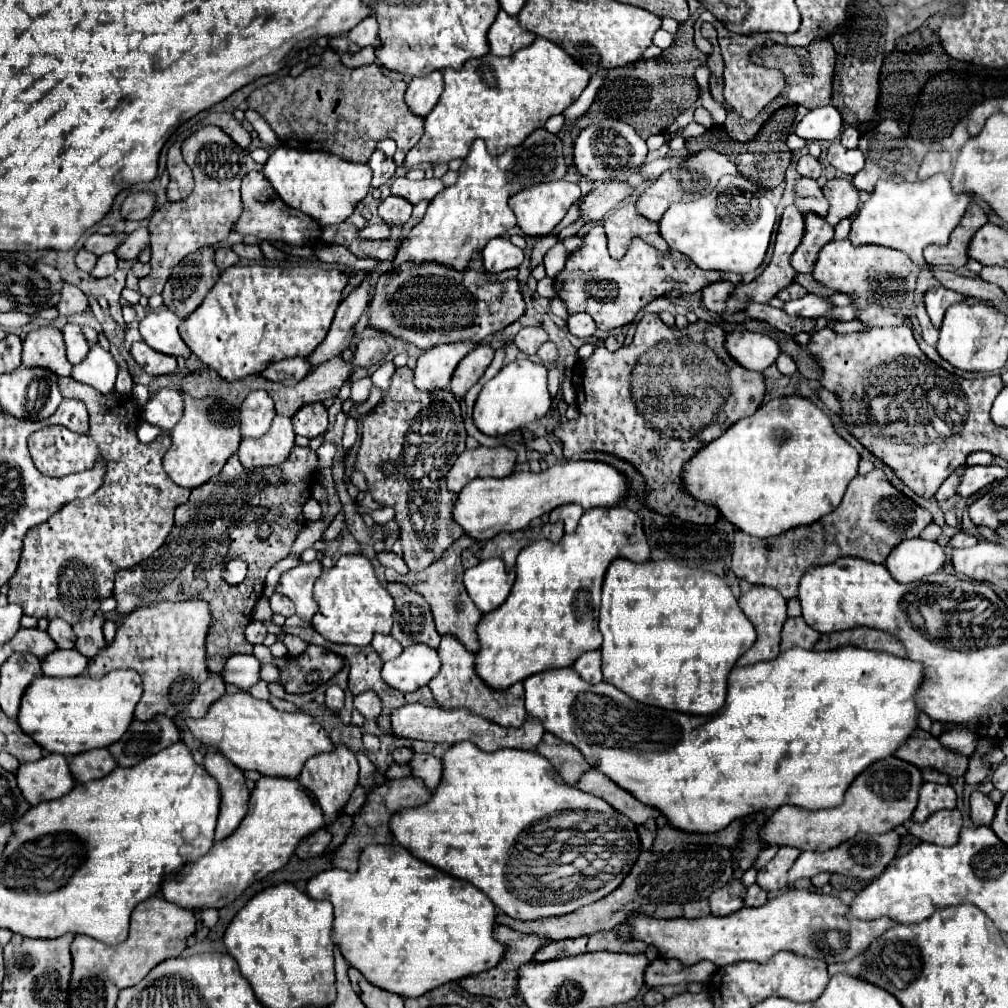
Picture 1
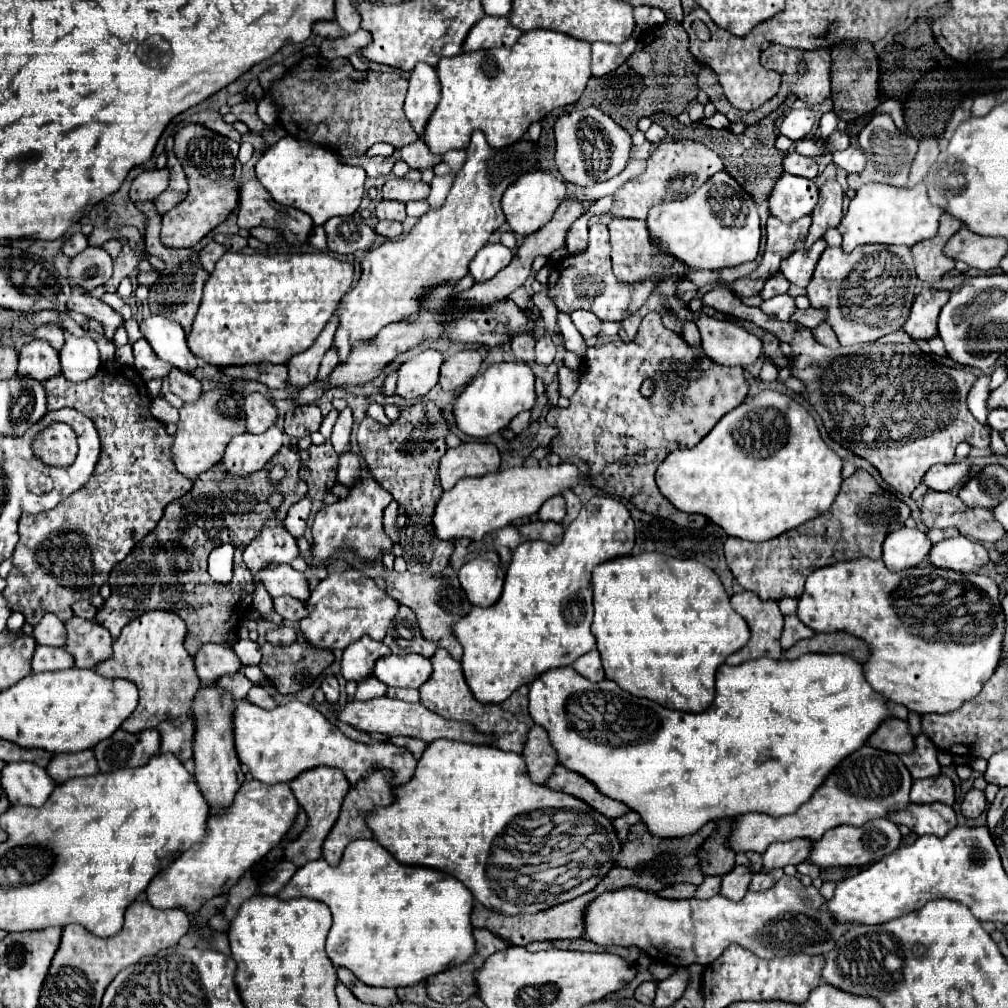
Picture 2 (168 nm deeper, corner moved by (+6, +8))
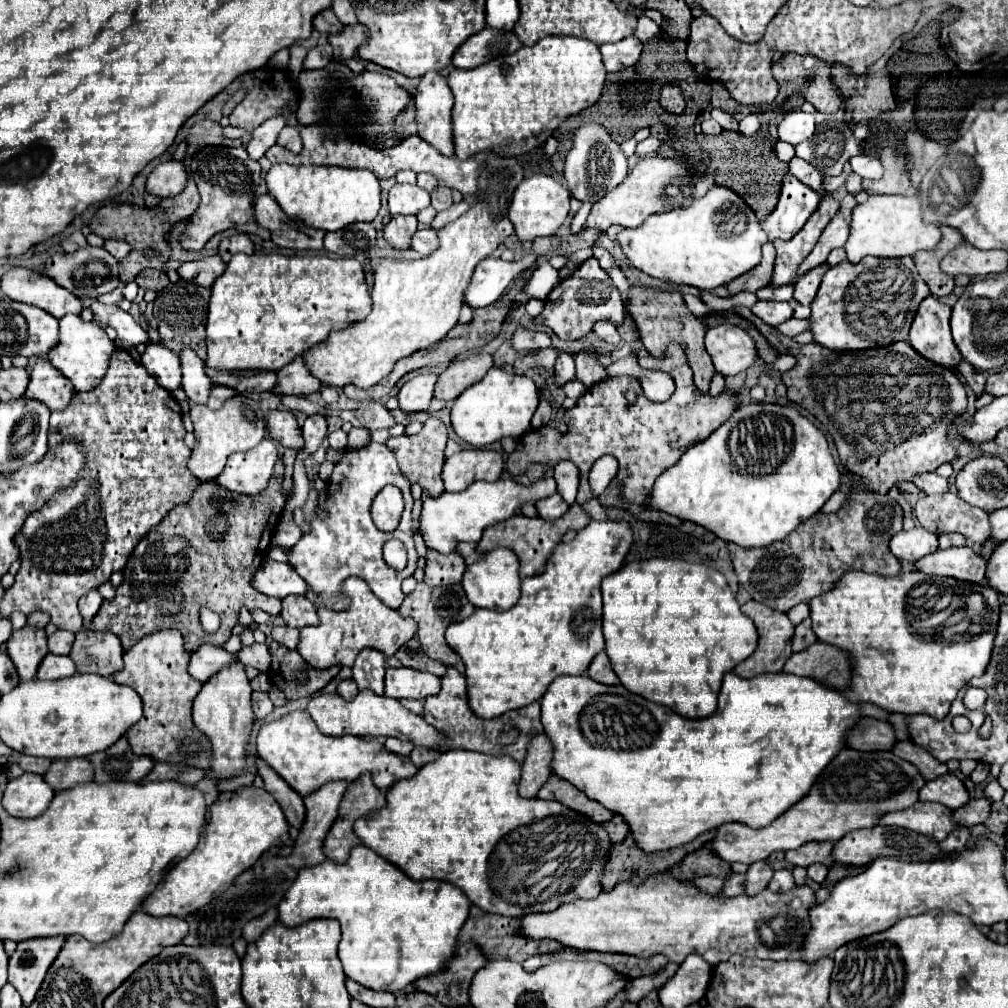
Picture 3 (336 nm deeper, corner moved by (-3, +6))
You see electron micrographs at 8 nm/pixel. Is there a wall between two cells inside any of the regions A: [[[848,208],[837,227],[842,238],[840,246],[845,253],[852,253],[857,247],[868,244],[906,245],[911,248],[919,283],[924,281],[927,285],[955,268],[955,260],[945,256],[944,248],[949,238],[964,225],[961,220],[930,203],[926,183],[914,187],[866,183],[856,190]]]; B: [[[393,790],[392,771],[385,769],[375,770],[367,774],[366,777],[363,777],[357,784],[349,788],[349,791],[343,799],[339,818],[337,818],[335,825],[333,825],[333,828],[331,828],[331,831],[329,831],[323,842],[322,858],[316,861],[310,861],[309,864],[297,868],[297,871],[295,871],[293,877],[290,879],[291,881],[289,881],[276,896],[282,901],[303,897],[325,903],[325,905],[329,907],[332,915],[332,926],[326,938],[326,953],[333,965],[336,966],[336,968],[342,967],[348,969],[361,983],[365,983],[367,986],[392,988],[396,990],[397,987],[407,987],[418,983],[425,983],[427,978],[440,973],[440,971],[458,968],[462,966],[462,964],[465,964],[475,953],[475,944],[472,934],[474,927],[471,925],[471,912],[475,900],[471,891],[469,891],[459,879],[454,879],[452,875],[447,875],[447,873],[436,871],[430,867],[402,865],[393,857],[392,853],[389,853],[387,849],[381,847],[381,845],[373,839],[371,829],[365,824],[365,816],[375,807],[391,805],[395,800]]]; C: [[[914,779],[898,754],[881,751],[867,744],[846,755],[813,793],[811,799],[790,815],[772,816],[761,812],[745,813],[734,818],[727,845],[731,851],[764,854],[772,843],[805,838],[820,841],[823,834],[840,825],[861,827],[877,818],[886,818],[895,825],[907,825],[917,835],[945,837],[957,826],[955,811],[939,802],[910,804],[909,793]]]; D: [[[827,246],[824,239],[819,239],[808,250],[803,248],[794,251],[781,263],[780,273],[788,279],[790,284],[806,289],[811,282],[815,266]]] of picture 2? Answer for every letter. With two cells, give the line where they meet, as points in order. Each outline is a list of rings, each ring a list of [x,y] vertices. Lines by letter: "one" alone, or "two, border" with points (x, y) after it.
A: two, border (944, 212), (939, 216), (936, 234), (931, 238), (919, 240), (912, 248)
B: two, border (372, 838), (357, 838), (353, 840), (343, 850), (337, 864), (332, 865), (322, 858)
C: two, border (910, 804), (903, 809), (895, 810), (886, 817)
D: one

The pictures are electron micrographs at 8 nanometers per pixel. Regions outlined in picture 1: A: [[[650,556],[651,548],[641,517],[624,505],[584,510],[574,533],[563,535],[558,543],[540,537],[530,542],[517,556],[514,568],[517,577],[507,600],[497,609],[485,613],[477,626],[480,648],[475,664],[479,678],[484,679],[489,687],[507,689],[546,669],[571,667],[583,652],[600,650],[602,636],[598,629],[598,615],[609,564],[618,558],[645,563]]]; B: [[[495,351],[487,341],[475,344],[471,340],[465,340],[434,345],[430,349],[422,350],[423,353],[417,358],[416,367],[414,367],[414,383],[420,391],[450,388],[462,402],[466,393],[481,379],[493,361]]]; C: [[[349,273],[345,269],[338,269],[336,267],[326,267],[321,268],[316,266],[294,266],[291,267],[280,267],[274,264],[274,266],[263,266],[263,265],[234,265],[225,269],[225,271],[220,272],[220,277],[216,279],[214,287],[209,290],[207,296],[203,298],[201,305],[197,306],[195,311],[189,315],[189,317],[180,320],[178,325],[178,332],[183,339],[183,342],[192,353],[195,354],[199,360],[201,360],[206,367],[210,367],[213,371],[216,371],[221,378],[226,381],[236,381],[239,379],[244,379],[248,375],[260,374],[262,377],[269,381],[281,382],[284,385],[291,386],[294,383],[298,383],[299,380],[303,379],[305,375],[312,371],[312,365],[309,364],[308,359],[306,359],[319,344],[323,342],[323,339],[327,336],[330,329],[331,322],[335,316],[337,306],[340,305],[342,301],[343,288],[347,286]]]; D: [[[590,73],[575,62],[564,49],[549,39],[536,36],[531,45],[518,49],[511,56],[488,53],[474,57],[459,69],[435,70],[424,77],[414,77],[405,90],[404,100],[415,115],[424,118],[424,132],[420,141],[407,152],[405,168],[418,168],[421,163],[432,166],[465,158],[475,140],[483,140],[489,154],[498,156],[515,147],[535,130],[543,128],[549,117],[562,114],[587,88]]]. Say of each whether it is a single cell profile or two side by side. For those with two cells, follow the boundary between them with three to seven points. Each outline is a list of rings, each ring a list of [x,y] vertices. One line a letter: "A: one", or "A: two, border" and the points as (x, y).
A: one
B: two, border (478, 344), (456, 365), (447, 385), (448, 387)
C: two, border (305, 358), (300, 355), (286, 356), (271, 362), (259, 373)
D: two, border (442, 70), (443, 89), (438, 101), (424, 118)

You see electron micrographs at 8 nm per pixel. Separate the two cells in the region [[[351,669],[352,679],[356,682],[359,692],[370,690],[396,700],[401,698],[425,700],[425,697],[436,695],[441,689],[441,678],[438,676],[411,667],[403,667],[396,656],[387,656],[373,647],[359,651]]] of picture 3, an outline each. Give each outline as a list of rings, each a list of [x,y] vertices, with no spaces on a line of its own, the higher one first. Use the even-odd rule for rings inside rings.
[[[366,647],[358,652],[352,664],[352,679],[356,682],[359,692],[370,690],[384,694],[385,669],[401,666],[396,656],[387,656],[378,649]]]
[[[388,667],[385,669],[384,695],[396,700],[421,699],[436,695],[441,689],[441,678],[411,667]]]

